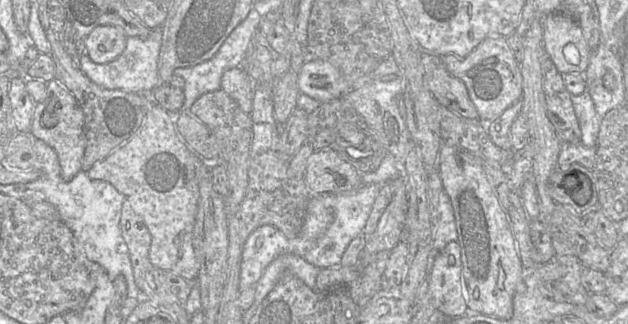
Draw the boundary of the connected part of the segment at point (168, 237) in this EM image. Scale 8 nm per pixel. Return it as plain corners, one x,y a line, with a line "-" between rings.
150,98
139,129
86,171
90,179
112,184
141,217
151,234
152,265
191,283
196,282
200,270
192,241
199,200
197,166
202,161
180,139
173,115

